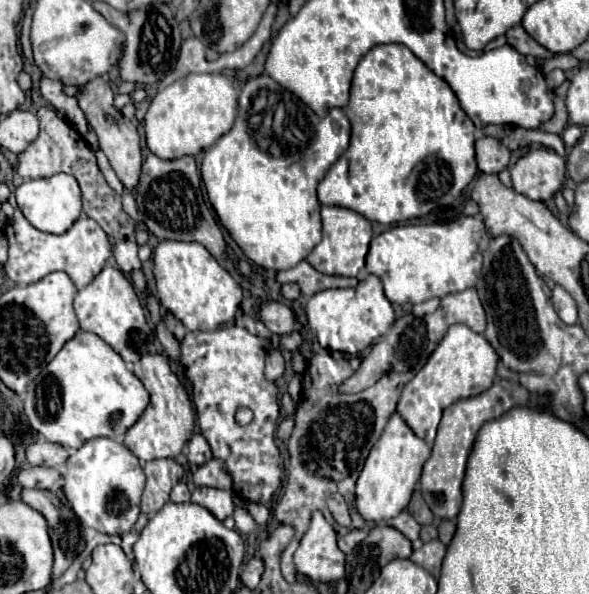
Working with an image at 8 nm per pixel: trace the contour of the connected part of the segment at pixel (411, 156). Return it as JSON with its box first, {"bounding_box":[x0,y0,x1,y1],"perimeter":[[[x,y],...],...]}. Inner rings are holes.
{"bounding_box":[317,45,477,225],"perimeter":[[[377,45],[367,55],[363,55],[359,65],[355,67],[345,115],[351,121],[351,143],[317,187],[321,205],[347,207],[351,211],[357,211],[365,219],[383,225],[399,223],[413,217],[423,217],[437,207],[451,205],[477,173],[473,149],[475,125],[461,111],[451,87],[443,79],[435,77],[403,45]],[[413,169],[423,169],[423,177],[417,177]]]}

